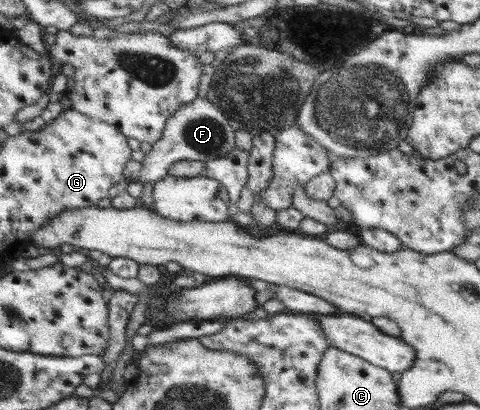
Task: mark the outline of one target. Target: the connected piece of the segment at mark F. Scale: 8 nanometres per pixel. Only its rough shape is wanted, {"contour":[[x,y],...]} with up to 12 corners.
{"contour":[[210,98],[185,105],[146,155],[137,182],[154,184],[181,160],[236,148],[236,130]]}

